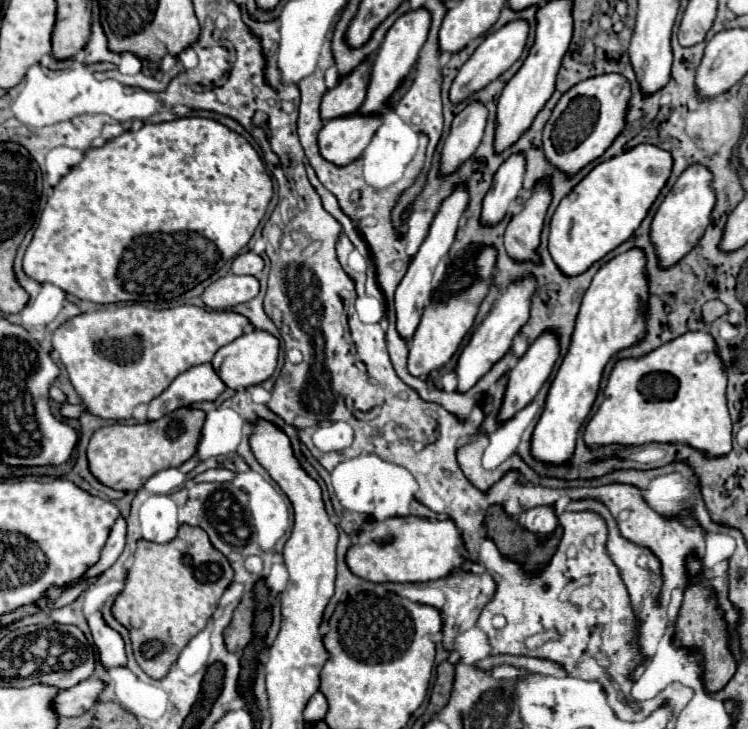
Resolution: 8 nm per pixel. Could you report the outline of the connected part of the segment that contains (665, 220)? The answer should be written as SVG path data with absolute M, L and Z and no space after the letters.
M694 164L686 168L680 176L680 180L672 186L672 190L666 194L664 202L660 204L652 224L650 224L650 240L658 254L660 268L670 268L676 262L680 262L700 240L706 226L710 224L710 212L716 204L716 196L710 186L712 174L700 164Z

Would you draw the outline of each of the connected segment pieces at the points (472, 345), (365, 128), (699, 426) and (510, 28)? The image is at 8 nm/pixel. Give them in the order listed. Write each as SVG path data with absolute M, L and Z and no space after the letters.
M526 276L524 280L510 284L504 292L502 298L498 300L498 306L482 320L482 324L474 330L470 342L464 346L458 364L456 364L456 380L458 380L458 392L468 392L478 380L480 376L484 376L484 372L488 372L488 368L492 368L492 364L496 364L496 360L500 360L510 348L514 338L520 334L522 326L528 322L528 310L530 310L530 298L534 294L536 282L532 276Z
M346 116L328 120L318 132L318 150L324 160L344 166L360 158L368 140L374 136L376 128L382 124L382 116Z
M686 332L668 344L640 356L622 358L614 364L608 384L604 388L604 402L584 432L588 448L604 446L642 446L650 442L686 444L700 450L708 458L724 458L732 450L732 424L726 402L726 366L716 354L716 344L708 332Z
M516 20L506 24L504 28L500 28L494 34L488 34L484 38L484 42L476 48L476 52L470 56L470 60L460 68L458 76L452 82L450 88L450 102L452 104L460 104L464 102L468 96L476 94L480 88L488 86L492 80L496 80L502 72L506 72L522 54L524 46L526 46L526 38L528 38L528 22L524 20Z

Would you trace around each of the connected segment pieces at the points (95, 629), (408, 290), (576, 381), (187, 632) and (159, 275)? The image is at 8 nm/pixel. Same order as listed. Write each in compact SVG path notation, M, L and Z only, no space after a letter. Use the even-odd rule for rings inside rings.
M96 612L94 616L88 618L88 626L90 626L92 640L94 640L94 646L98 652L98 662L108 670L124 666L126 654L124 654L122 636L104 624L100 612Z
M458 186L454 190L454 194L450 198L444 200L440 212L436 214L436 218L432 220L432 226L430 226L430 232L426 236L426 240L422 242L418 254L414 256L414 260L410 262L408 266L408 272L406 276L402 278L400 286L396 288L396 294L394 294L394 310L396 310L396 330L398 330L398 336L406 342L410 342L410 338L414 336L418 324L420 324L420 316L424 312L424 308L428 306L430 302L430 292L434 288L434 272L440 264L440 260L448 254L452 242L454 242L454 236L456 236L456 228L458 228L458 220L462 216L462 212L466 210L466 204L468 204L468 192L464 186Z
M632 248L606 262L594 276L590 288L584 294L580 312L576 316L576 328L572 332L568 354L556 372L546 396L542 416L532 434L530 454L544 464L562 466L572 464L578 430L584 424L600 388L600 374L608 360L644 336L644 300L648 300L648 284L644 278L644 252Z
M182 524L178 536L166 544L136 542L134 562L124 590L112 604L112 616L128 628L134 658L150 678L158 680L168 674L180 650L206 626L232 576L228 560L210 544L202 528Z
M180 118L162 124L144 124L140 130L124 132L108 144L100 148L90 148L84 152L80 164L76 164L56 186L52 196L46 202L46 208L40 216L38 228L32 236L32 242L24 254L24 272L28 278L40 284L54 284L62 288L66 294L72 294L80 300L90 300L96 304L110 304L110 302L158 302L158 300L172 300L182 296L184 292L192 290L196 284L210 278L216 270L220 270L228 260L232 260L240 248L248 244L254 230L258 228L260 220L266 214L268 202L272 198L272 180L266 172L264 162L260 160L258 152L248 144L248 140L224 124L208 118Z

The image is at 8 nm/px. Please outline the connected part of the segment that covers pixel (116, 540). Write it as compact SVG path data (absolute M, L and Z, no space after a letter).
M118 518L116 524L114 524L114 528L112 528L112 532L110 532L110 536L108 536L106 546L100 552L100 560L92 568L88 568L88 572L84 572L84 576L80 580L76 580L76 584L80 584L86 578L100 576L104 570L108 570L118 560L118 556L122 554L124 542L126 542L126 520Z

